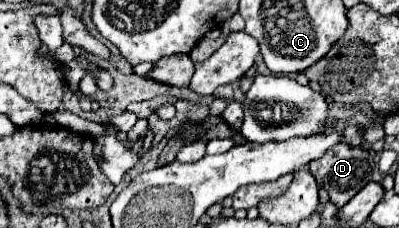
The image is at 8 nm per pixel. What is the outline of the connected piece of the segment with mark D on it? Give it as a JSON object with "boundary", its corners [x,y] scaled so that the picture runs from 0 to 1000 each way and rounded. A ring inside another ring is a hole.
{"boundary":[[[847,627],[817,662],[812,689],[777,715],[777,759],[792,776],[797,811],[822,838],[827,873],[847,908],[862,908],[917,803],[927,803],[937,697],[902,645]]]}

